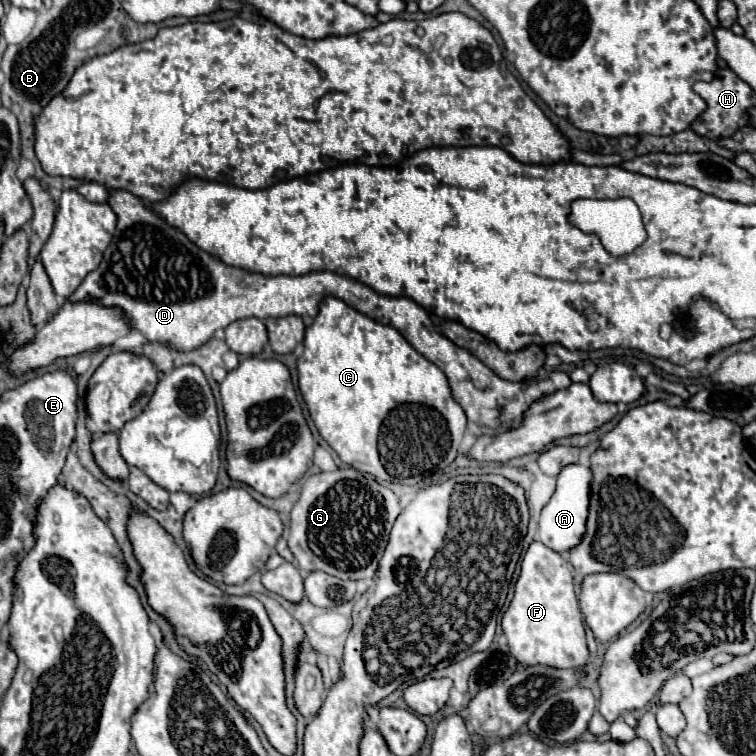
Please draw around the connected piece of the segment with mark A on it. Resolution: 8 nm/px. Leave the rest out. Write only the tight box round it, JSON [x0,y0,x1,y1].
[537,464,589,552]

